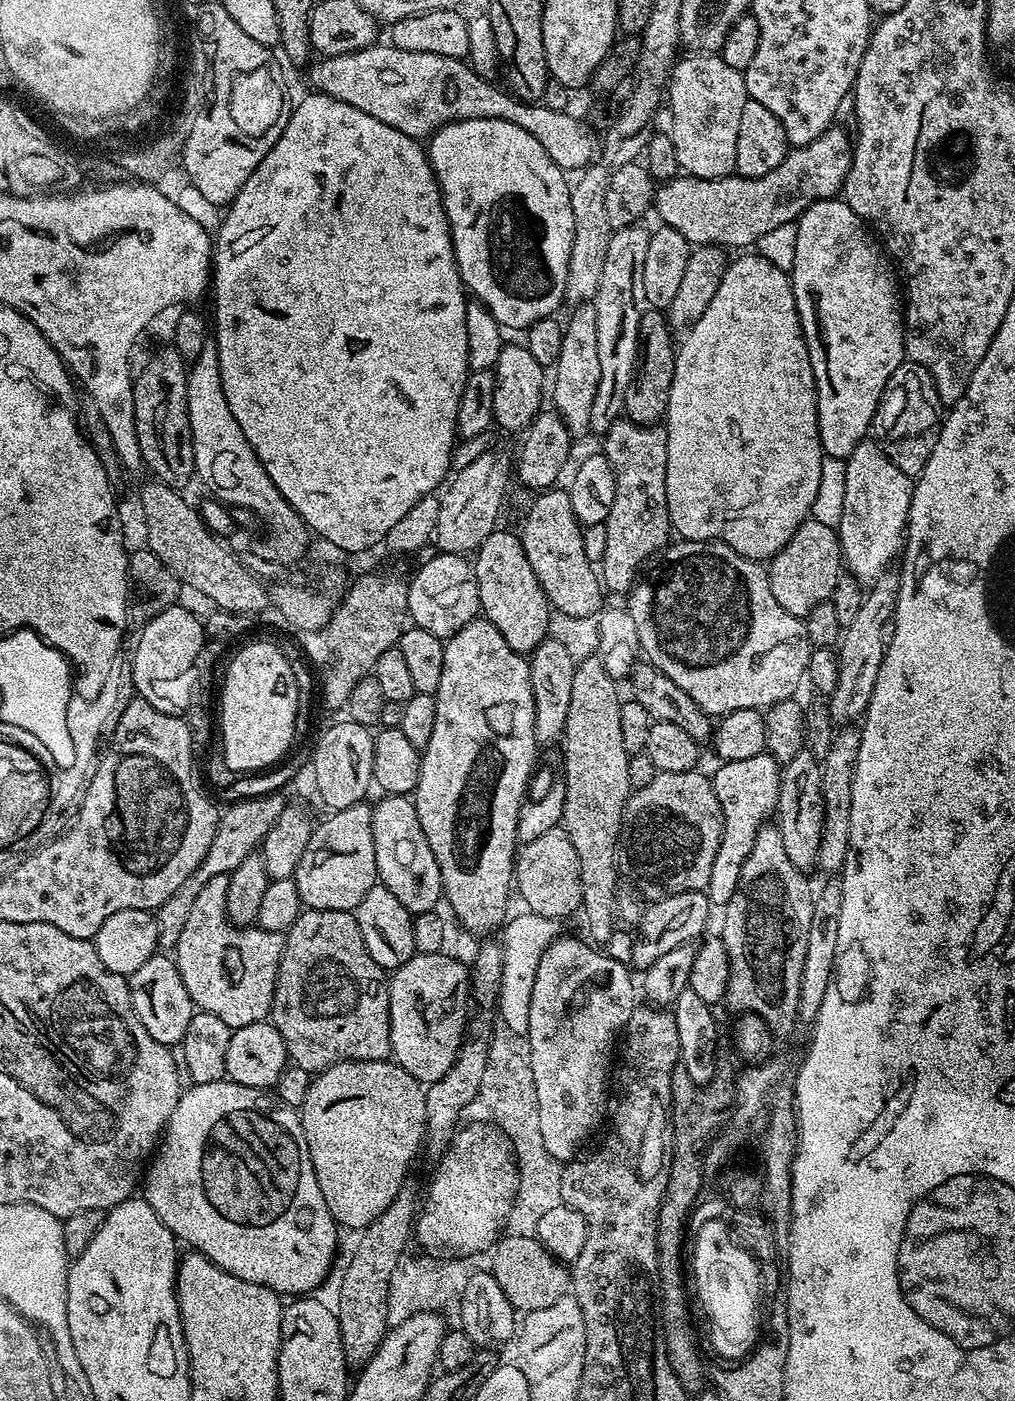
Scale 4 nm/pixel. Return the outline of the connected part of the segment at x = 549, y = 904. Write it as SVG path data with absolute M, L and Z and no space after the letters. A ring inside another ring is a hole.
M562 826L546 830L546 834L534 838L516 853L514 865L514 888L524 899L523 907L542 918L563 921L563 916L572 916L581 911L582 874L578 866L578 853L570 843L570 834Z

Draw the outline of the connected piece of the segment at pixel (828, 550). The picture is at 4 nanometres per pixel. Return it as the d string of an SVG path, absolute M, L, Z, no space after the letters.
M811 518L804 520L798 530L794 530L790 542L786 542L786 546L782 546L782 550L772 557L767 569L770 590L774 598L778 598L778 606L790 614L807 618L814 606L831 600L841 578L839 531Z

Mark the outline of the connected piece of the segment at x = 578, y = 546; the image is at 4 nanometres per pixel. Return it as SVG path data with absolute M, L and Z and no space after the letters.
M563 487L541 491L524 516L524 529L518 535L526 550L526 562L542 586L555 611L574 616L595 616L601 611L602 580L583 549L582 526L570 510L570 498Z

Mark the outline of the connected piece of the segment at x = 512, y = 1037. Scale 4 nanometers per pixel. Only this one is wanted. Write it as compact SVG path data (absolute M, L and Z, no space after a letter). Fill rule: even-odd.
M506 1023L493 1025L489 1041L486 1067L482 1072L478 1094L463 1108L465 1123L492 1124L502 1129L512 1139L516 1152L516 1171L519 1174L519 1189L510 1218L505 1224L509 1236L531 1236L538 1221L554 1206L562 1203L560 1198L561 1161L553 1160L542 1141L538 1127L537 1091L534 1090L533 1068L530 1066L527 1037L515 1034Z

